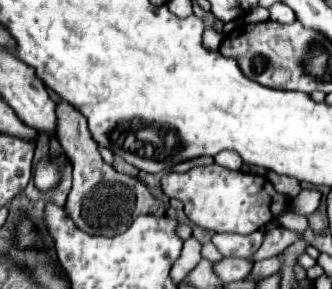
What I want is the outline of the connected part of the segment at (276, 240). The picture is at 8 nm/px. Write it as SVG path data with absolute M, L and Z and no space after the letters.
M272 227L264 233L264 243L262 247L254 253L254 261L262 261L268 257L280 255L288 245L298 241L298 233L284 229L284 227Z

